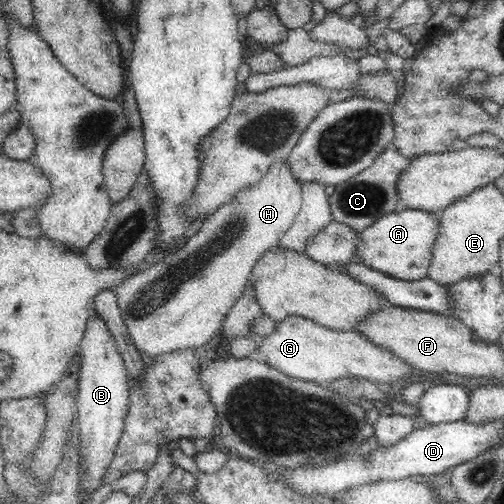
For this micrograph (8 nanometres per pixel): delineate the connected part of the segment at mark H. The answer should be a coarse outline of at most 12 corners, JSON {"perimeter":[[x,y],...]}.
{"perimeter":[[287,160],[122,280],[138,354],[202,348],[302,201]]}

